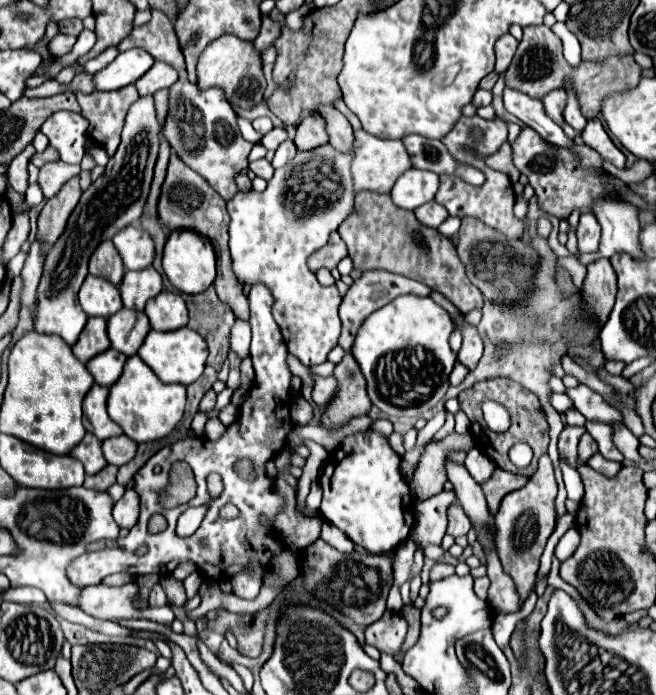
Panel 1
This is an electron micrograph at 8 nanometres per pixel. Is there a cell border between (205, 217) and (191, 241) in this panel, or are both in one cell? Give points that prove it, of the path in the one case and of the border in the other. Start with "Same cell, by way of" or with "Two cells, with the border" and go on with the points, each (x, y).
Two cells, with the border (171, 231), (179, 229), (193, 230), (210, 239), (217, 258), (217, 274), (213, 285)

